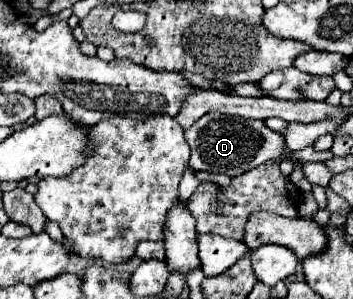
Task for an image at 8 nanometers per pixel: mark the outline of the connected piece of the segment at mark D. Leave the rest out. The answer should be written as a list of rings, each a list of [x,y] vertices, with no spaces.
[[[211,112],[211,114],[201,116],[191,128],[185,130],[185,140],[191,148],[189,166],[193,170],[239,176],[265,162],[281,164],[283,160],[291,160],[293,166],[299,166],[303,170],[305,178],[311,184],[319,184],[325,188],[333,176],[331,170],[323,162],[303,162],[299,158],[293,158],[291,150],[285,144],[285,138],[279,132],[269,130],[261,120],[249,120],[241,116],[225,116],[219,112]]]

